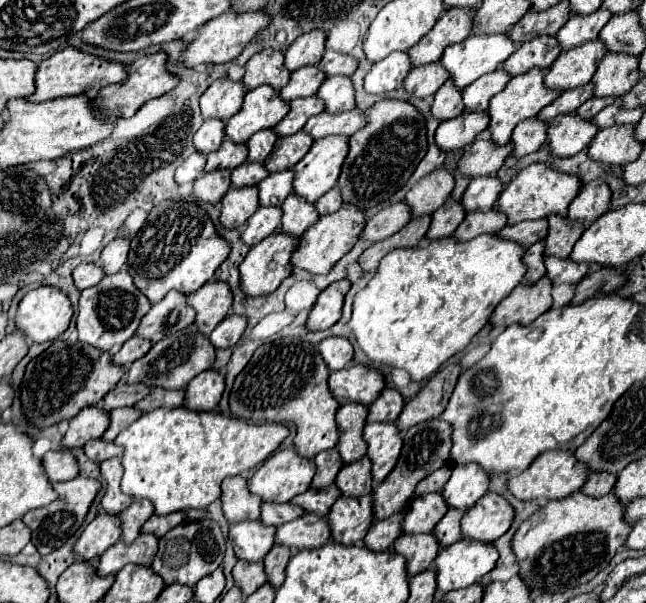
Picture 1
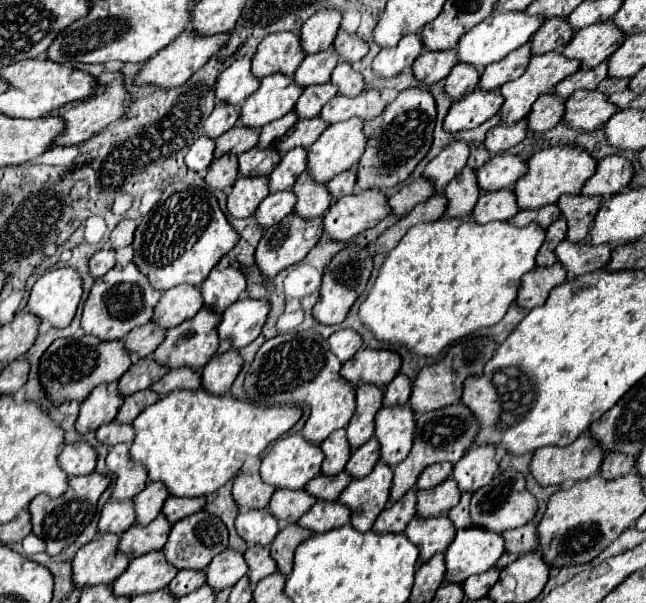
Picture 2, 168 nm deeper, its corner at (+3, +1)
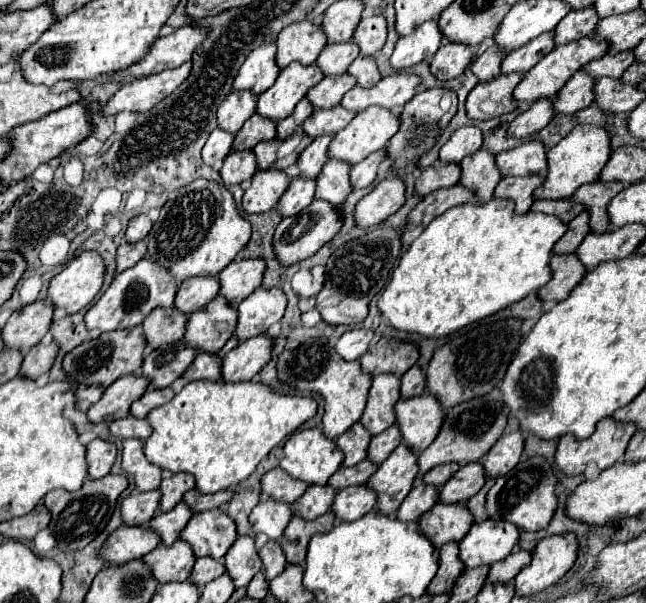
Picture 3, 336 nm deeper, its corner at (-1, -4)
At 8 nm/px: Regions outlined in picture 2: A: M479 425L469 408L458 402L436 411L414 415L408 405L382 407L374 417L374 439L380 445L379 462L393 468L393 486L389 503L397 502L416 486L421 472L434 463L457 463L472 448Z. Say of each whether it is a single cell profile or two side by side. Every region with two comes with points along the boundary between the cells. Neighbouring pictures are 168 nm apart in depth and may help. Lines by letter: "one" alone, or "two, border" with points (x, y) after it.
A: two, border (416, 416), (411, 448), (402, 461), (394, 468)

